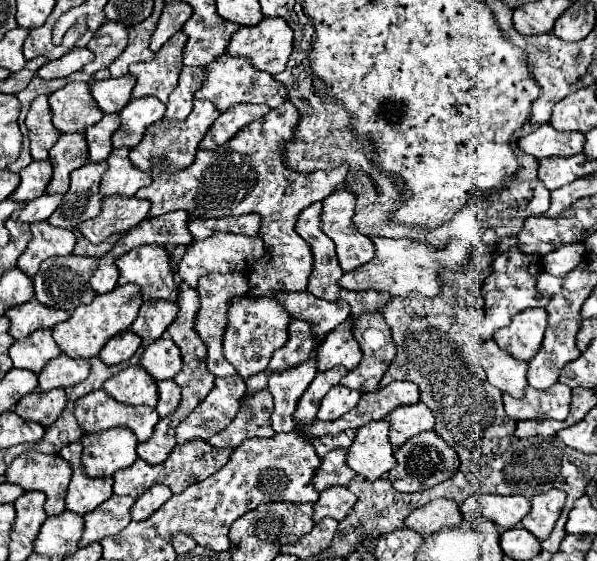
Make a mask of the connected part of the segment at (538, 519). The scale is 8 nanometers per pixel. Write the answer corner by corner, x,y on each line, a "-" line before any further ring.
550,489
546,493
534,495
530,499
532,511
522,519
522,527
540,541
548,539
556,519
560,517
564,501
566,501
566,493
562,489

